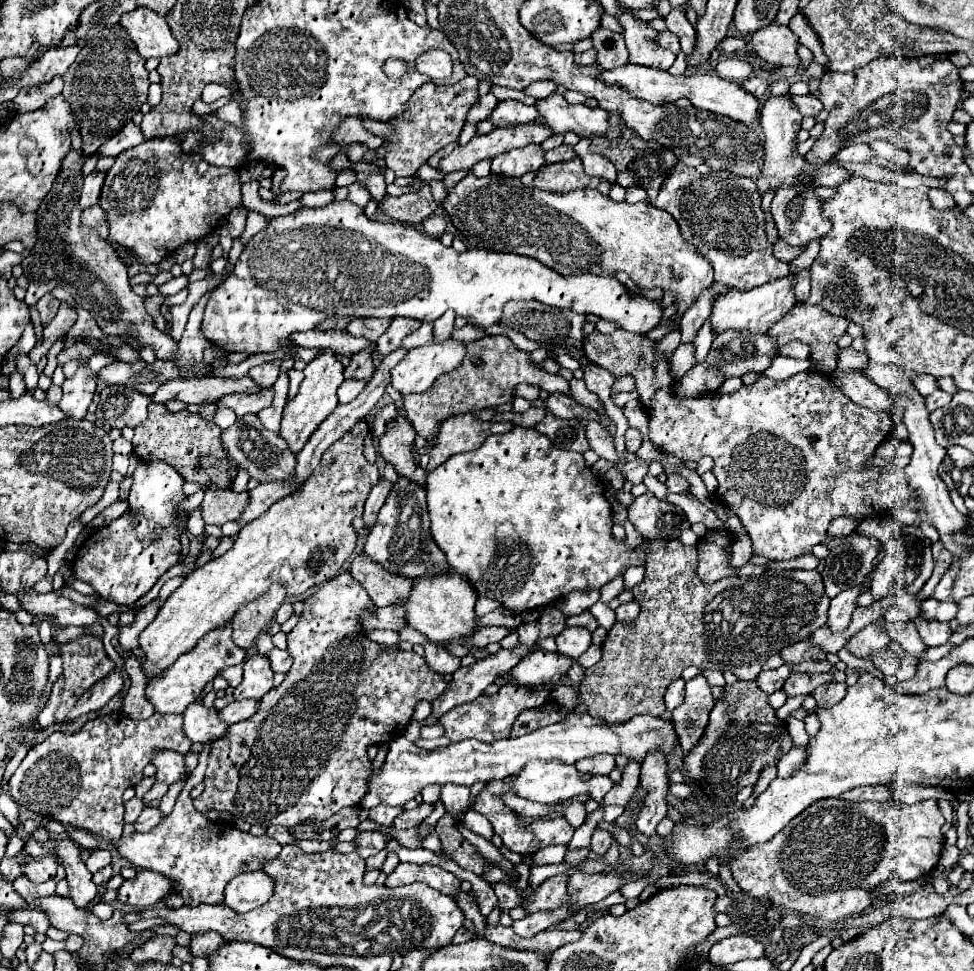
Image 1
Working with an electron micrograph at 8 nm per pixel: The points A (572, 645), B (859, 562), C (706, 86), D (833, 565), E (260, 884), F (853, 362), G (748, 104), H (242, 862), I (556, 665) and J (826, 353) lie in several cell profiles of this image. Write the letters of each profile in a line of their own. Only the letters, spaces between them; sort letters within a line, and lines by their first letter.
A
B D
C G
E
F
H
I
J

